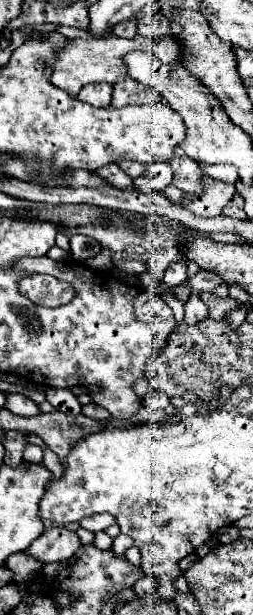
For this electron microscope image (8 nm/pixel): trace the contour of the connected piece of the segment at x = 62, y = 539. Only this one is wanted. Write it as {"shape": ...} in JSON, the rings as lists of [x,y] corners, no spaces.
{"shape":[[[55,526],[43,532],[29,548],[29,556],[43,562],[67,562],[81,546],[79,536],[63,526]]]}

